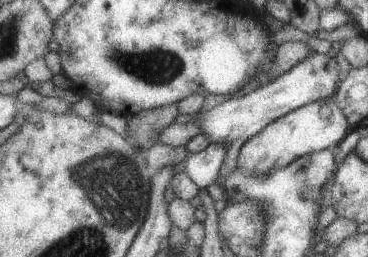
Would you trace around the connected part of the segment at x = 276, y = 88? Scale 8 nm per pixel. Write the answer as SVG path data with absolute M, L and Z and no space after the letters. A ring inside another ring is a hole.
M313 52L283 75L263 82L262 86L252 93L238 98L234 97L203 113L199 119L196 119L202 125L203 134L209 136L212 142L223 142L228 147L227 157L219 171L220 175L228 176L237 169L241 146L250 137L259 133L272 121L301 106L332 98L343 77L336 58L330 57L329 54Z

